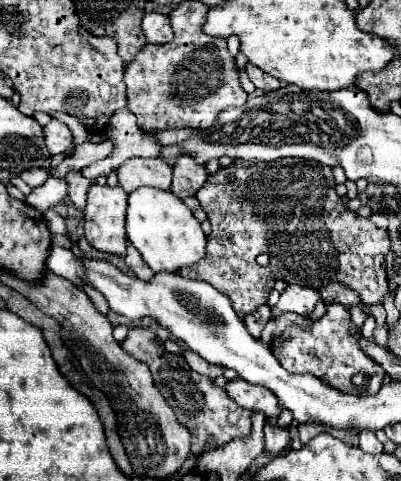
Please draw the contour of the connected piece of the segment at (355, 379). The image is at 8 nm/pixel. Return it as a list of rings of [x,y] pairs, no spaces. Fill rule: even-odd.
[[[328,305],[328,311],[322,319],[314,321],[310,331],[302,331],[298,327],[286,329],[278,339],[272,341],[270,349],[280,365],[290,373],[310,373],[330,387],[342,393],[362,393],[372,389],[372,395],[380,391],[384,381],[384,371],[378,371],[376,363],[370,363],[370,357],[362,353],[356,337],[350,333],[354,323],[350,321],[350,313],[342,305]],[[382,373],[382,377],[378,375]]]

